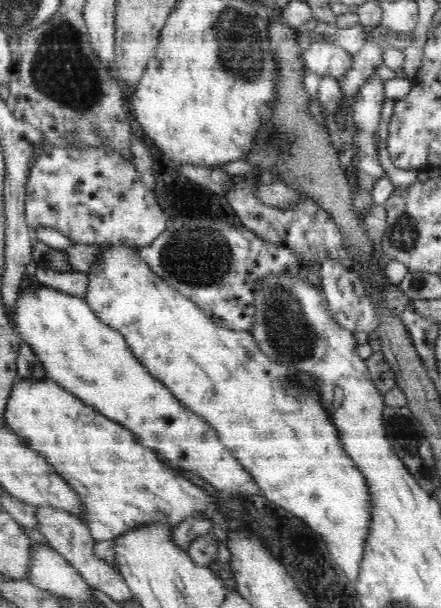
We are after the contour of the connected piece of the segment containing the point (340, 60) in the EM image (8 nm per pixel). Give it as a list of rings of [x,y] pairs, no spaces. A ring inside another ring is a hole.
[[[312,42],[303,52],[305,68],[314,74],[339,78],[350,68],[353,55],[334,42]]]

